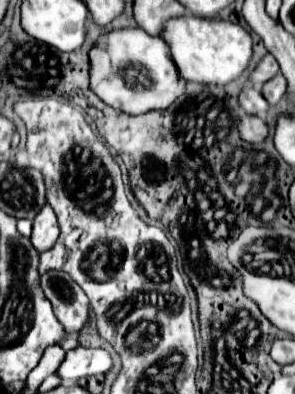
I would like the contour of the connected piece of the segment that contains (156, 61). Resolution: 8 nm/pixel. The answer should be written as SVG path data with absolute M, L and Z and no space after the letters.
M123 28L101 34L89 50L89 80L93 94L107 106L127 114L145 114L171 106L183 92L185 80L179 76L169 46L159 36L149 36L141 28Z

